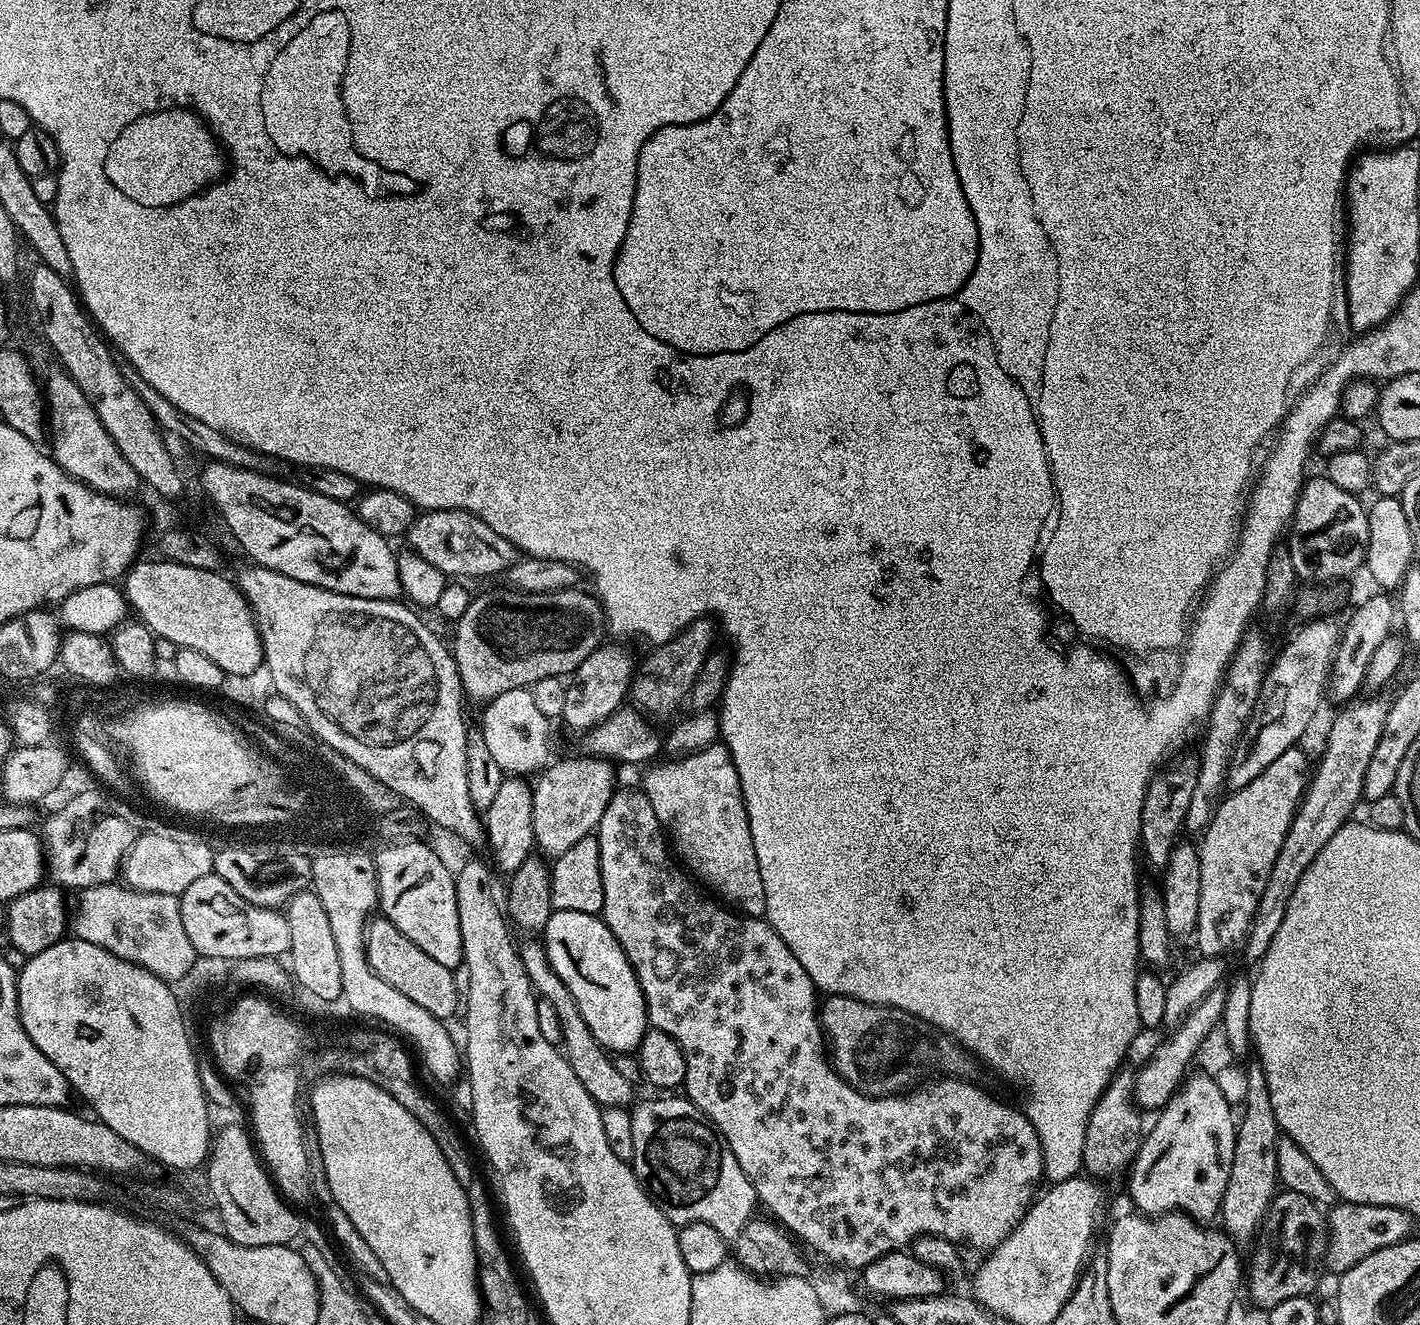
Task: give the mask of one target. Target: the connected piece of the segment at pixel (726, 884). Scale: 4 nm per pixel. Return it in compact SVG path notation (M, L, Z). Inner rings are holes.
M717 742L700 752L668 758L663 762L665 764L653 763L647 769L649 772L644 776L642 791L650 798L650 806L654 806L658 822L670 837L675 855L705 889L713 888L708 890L715 893L725 905L746 916L763 917L766 910L766 890L762 890L762 874L758 874L758 854L754 854L754 838L750 838L750 818L746 814L738 770L727 748L723 743Z

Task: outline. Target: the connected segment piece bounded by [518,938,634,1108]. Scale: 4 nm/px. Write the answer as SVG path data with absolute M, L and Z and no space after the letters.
M536 938L525 940L528 941L524 945L521 943L518 948L522 965L525 966L525 972L529 976L529 982L532 983L537 997L550 1002L554 1006L556 1014L558 1014L558 1020L561 1022L562 1051L568 1057L574 1074L578 1074L578 1082L582 1082L582 1086L586 1086L586 1094L590 1094L590 1098L594 1098L597 1104L604 1108L623 1108L631 1105L633 1103L632 1090L634 1090L634 1084L627 1081L618 1072L613 1057L597 1042L594 1034L590 1034L590 1026L586 1026L586 1018L582 1018L582 1010L578 1010L578 1002L574 1002L574 994L570 994L570 990L566 990L566 982L562 982L562 978L558 978L558 974L554 974L554 966L550 966L550 958L546 958L543 943Z

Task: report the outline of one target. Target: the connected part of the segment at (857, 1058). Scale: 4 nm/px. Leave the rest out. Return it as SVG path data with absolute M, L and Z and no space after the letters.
M829 995L828 1000L819 1005L818 1015L820 1018L820 1026L824 1029L824 1035L826 1037L827 1047L830 1049L830 1059L832 1067L835 1068L837 1074L845 1080L854 1090L858 1090L862 1094L867 1096L899 1096L909 1090L915 1089L917 1086L923 1085L926 1078L964 1078L969 1074L972 1064L974 1065L973 1057L970 1055L968 1049L963 1048L957 1040L953 1040L952 1037L946 1035L935 1028L934 1025L928 1024L922 1018L918 1018L914 1014L910 1014L906 1010L901 1008L891 1008L890 1006L882 1006L881 1004L871 1004L870 1002L862 1002L858 998L850 998L849 996L834 996Z

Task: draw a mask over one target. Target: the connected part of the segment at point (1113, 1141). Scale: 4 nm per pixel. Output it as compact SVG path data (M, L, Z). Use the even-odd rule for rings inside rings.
M1121 1070L1112 1077L1106 1090L1098 1098L1094 1110L1086 1126L1086 1138L1082 1142L1083 1171L1097 1181L1105 1182L1111 1176L1127 1173L1131 1169L1132 1161L1136 1158L1136 1151L1140 1149L1142 1128L1140 1132L1141 1109L1137 1108L1132 1099L1134 1090L1134 1076L1130 1071Z

